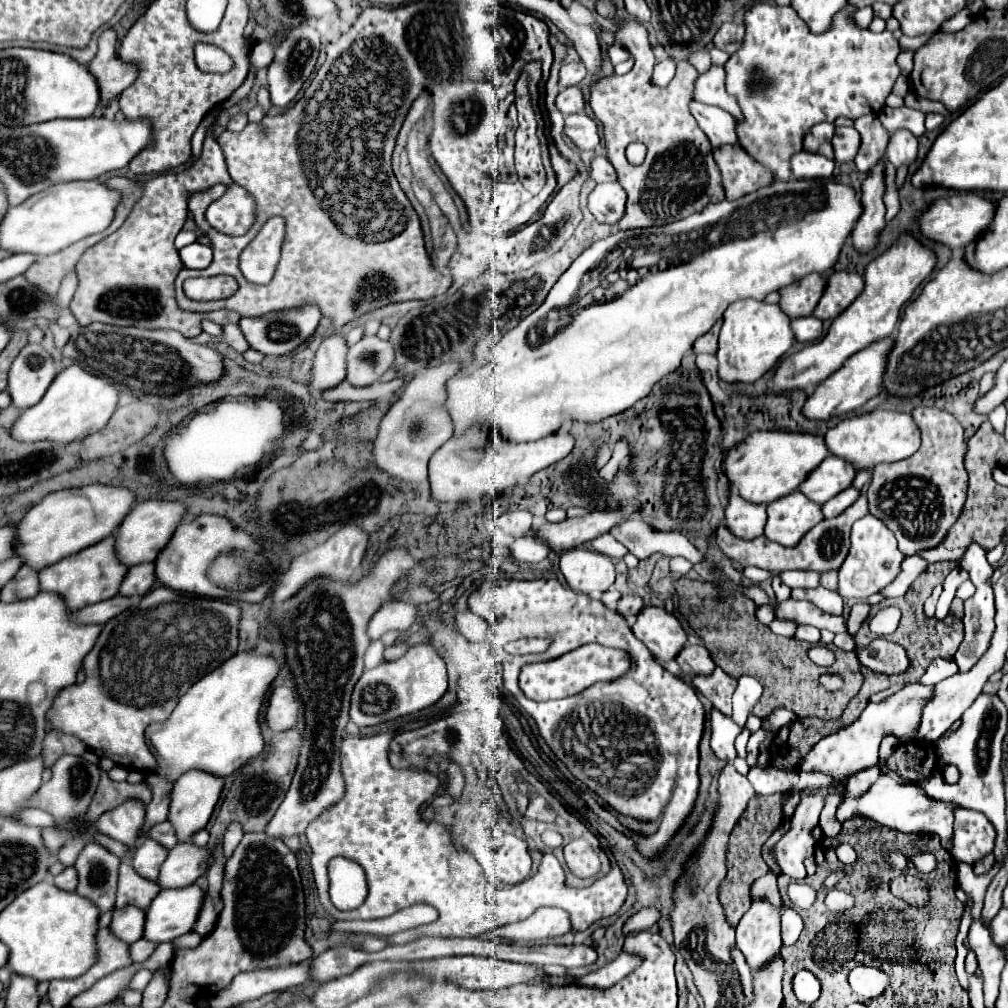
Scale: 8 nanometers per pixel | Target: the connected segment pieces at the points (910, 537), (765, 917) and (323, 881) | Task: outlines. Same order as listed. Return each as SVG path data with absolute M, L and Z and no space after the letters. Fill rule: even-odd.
M916 407L912 417L922 433L920 449L908 459L876 465L866 493L870 513L896 535L904 555L916 555L940 545L960 517L968 491L968 473L964 467L968 447L962 425L948 411L936 407Z
M754 899L750 909L740 919L736 927L736 945L744 953L752 971L762 969L780 953L782 913L784 911L780 907L764 899Z
M382 733L374 737L344 737L342 747L340 747L340 757L342 757L342 775L346 781L346 791L344 797L338 801L338 805L332 805L332 809L326 809L316 817L308 829L306 829L306 841L310 845L312 857L312 871L314 871L314 881L318 887L318 897L320 903L326 907L326 911L334 919L380 919L386 915L392 915L400 909L406 909L416 903L426 903L436 907L438 918L427 926L420 926L394 936L388 937L390 944L407 943L419 937L437 936L457 936L476 937L488 931L494 931L496 927L524 921L528 919L538 907L560 907L570 913L572 919L572 932L577 933L588 929L592 923L600 919L614 917L624 901L626 901L626 881L622 875L616 875L616 865L612 871L598 879L594 885L586 889L574 889L566 885L566 873L560 861L552 851L544 851L544 859L540 863L540 869L536 875L528 877L526 881L516 885L506 885L502 883L494 873L488 873L480 863L462 847L458 847L452 841L452 833L446 825L436 823L436 821L424 821L420 817L420 805L426 803L440 787L440 779L434 777L428 771L416 771L416 769L394 769L388 763L388 745L390 745L392 733ZM332 857L348 857L354 859L356 863L362 865L366 871L366 881L368 881L368 897L366 901L354 909L354 911L338 911L330 897L328 897L328 859Z

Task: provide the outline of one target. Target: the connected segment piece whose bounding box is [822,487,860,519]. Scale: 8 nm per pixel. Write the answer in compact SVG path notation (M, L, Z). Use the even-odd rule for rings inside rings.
M848 487L844 493L838 493L838 495L832 497L828 503L822 505L822 509L824 509L824 517L830 519L830 517L840 515L840 513L846 511L858 497L860 497L860 489L856 489L856 487Z

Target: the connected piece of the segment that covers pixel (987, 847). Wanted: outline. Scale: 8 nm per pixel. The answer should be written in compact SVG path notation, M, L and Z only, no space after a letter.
M958 807L954 814L954 855L958 861L966 861L974 865L994 851L996 829L984 817L984 813L976 813L970 809Z

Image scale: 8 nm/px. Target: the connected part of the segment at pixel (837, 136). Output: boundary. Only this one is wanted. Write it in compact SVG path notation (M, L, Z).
M838 127L832 137L832 145L834 145L834 161L848 163L854 159L860 147L860 135L856 133L854 127Z

